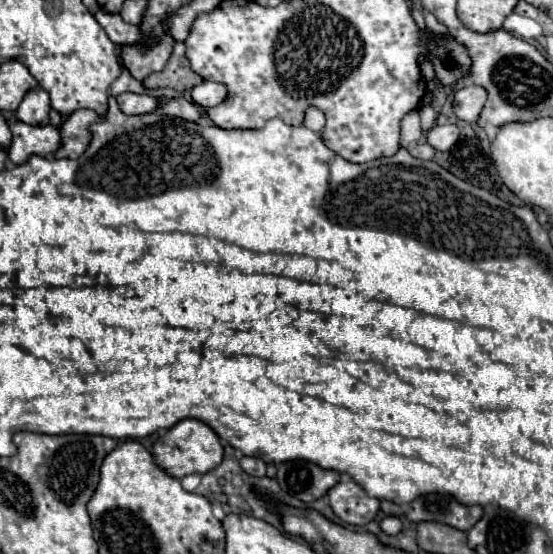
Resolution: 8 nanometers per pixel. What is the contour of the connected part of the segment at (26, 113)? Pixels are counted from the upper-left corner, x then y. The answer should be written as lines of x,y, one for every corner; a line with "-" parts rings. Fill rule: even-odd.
34,89
20,103
16,111
16,119
22,123
30,123
30,125
46,125
50,123
48,113
50,113
48,93
44,89

